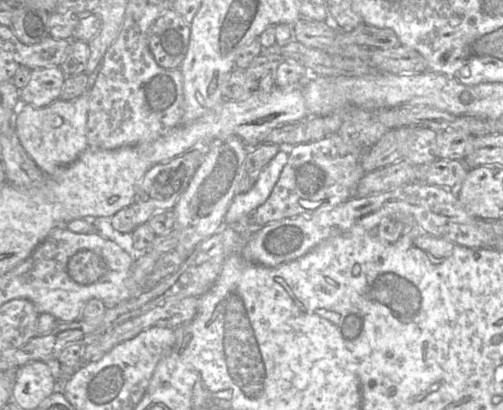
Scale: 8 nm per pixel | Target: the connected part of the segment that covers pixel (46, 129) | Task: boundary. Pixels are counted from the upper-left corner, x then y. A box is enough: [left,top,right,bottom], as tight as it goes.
[16,94,88,175]

